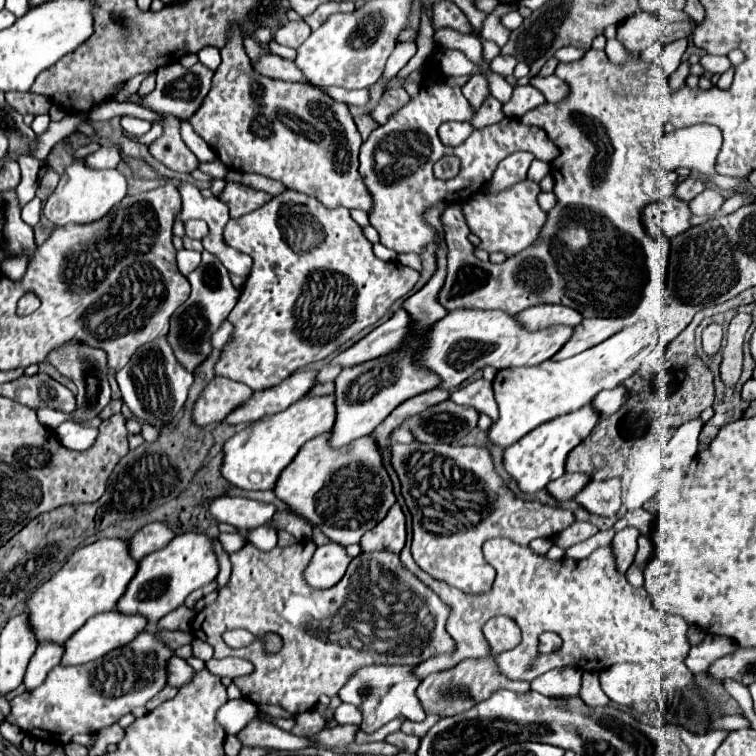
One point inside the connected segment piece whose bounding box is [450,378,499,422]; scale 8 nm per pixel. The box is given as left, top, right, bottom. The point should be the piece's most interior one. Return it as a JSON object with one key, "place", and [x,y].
{"place":[478,394]}

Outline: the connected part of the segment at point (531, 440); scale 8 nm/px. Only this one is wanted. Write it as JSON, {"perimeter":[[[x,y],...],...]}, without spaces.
{"perimeter":[[[586,404],[566,416],[558,416],[558,420],[550,420],[550,424],[540,424],[526,438],[522,438],[516,444],[512,444],[510,448],[506,448],[504,466],[518,482],[520,490],[526,494],[534,494],[534,492],[542,490],[548,482],[562,476],[566,456],[570,454],[572,448],[576,448],[592,432],[592,428],[598,424],[598,420],[600,420],[598,410],[594,410],[592,404]]]}

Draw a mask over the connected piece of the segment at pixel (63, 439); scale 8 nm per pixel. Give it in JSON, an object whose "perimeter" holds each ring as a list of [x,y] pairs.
{"perimeter":[[[64,422],[56,428],[56,438],[70,450],[88,450],[98,436],[98,428],[86,428],[74,422]]]}

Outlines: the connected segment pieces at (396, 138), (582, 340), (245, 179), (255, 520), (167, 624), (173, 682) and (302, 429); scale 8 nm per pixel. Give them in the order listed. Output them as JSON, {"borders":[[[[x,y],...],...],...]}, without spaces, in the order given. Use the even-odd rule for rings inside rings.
{"borders":[[[[434,60],[426,64],[426,72],[420,84],[420,92],[410,98],[406,106],[394,112],[388,122],[376,128],[368,140],[360,146],[360,176],[374,198],[374,212],[370,212],[370,224],[378,230],[380,242],[396,252],[420,254],[428,244],[436,240],[436,232],[422,220],[422,212],[436,202],[464,204],[470,196],[480,192],[492,178],[500,160],[512,152],[532,152],[536,160],[552,162],[558,156],[558,148],[548,140],[546,132],[524,126],[518,118],[504,118],[498,124],[474,130],[460,146],[444,146],[438,138],[438,126],[450,120],[470,120],[472,108],[464,98],[460,86],[444,84],[442,72]],[[446,154],[454,154],[462,160],[460,174],[452,180],[436,180],[432,164]]],[[[586,318],[580,326],[574,328],[574,336],[570,338],[570,342],[566,342],[564,348],[552,360],[562,360],[574,354],[580,354],[582,350],[592,348],[594,344],[610,338],[612,334],[622,330],[626,324],[628,324],[628,318],[614,318],[614,320]]],[[[230,170],[224,180],[226,182],[236,182],[236,184],[244,184],[244,186],[250,186],[254,190],[268,192],[270,196],[278,196],[280,192],[286,190],[282,182],[276,182],[276,180],[270,180],[266,176],[258,176],[258,174],[240,174],[240,172],[234,172],[234,170]]],[[[222,496],[210,504],[210,512],[218,522],[236,526],[238,530],[250,530],[264,524],[270,524],[276,508],[274,504],[264,504],[240,496]]],[[[180,606],[180,608],[176,608],[174,612],[170,612],[170,614],[166,614],[162,620],[158,620],[158,624],[156,624],[156,628],[158,630],[190,630],[190,622],[192,622],[192,618],[194,618],[194,610],[188,610],[186,606]]],[[[172,656],[166,664],[166,682],[174,688],[180,688],[182,684],[186,684],[192,674],[194,674],[194,670],[186,664],[186,660],[182,660],[178,656]]],[[[334,394],[330,396],[306,396],[286,410],[264,416],[256,422],[252,422],[242,432],[234,434],[224,444],[224,464],[222,464],[222,476],[244,490],[272,490],[280,472],[292,462],[292,458],[298,454],[300,446],[304,446],[308,440],[316,438],[318,434],[330,432],[336,420],[336,406],[334,406]]]]}

